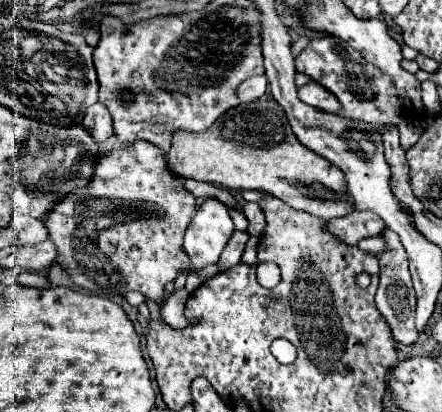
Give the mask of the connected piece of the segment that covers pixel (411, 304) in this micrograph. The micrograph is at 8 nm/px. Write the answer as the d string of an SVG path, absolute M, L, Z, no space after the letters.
M385 229L383 231L383 237L387 239L389 251L379 253L381 277L379 277L379 287L377 287L375 301L377 301L379 313L391 325L391 331L393 331L395 341L409 347L409 345L415 345L417 335L419 335L417 329L415 329L415 305L417 305L417 297L415 297L411 275L409 275L409 269L407 269L407 255L405 255L403 245L399 245L399 237L391 229Z

